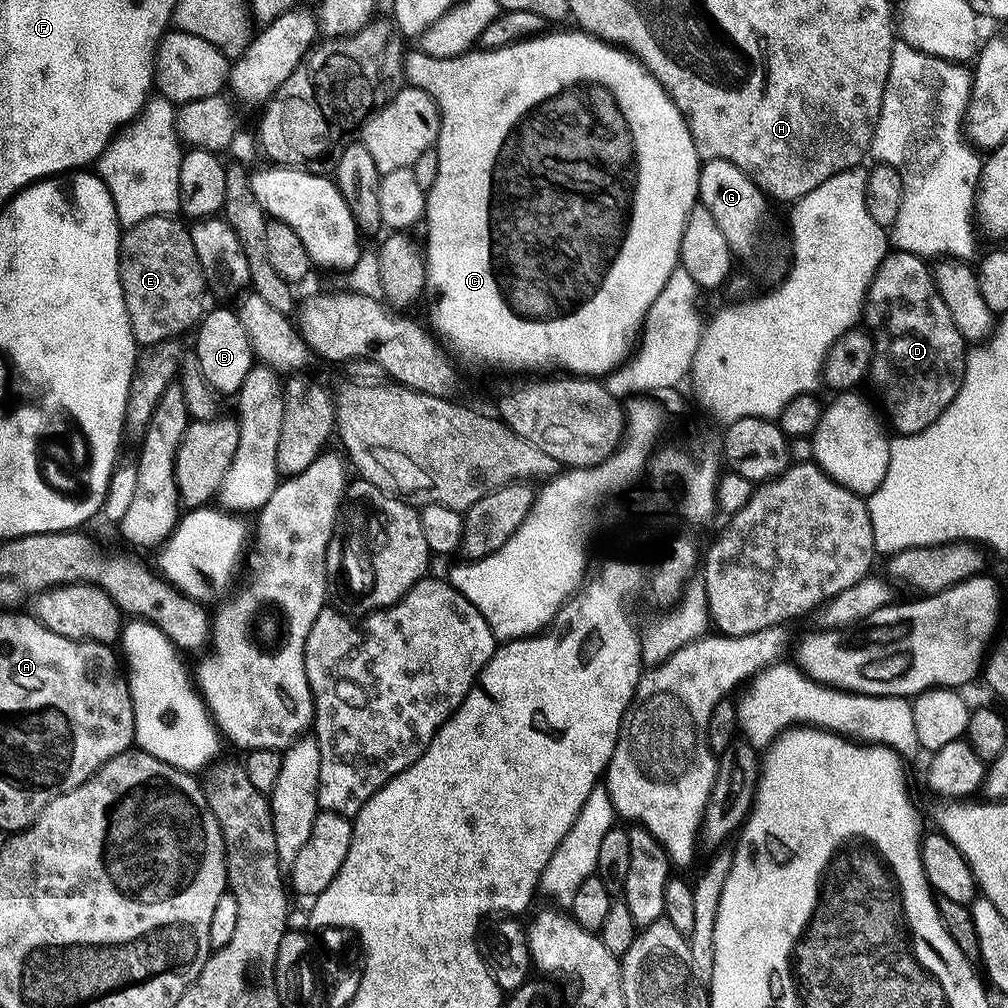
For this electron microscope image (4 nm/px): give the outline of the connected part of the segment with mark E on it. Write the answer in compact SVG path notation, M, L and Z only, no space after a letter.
M160 217L147 219L146 222L127 229L120 241L120 277L127 313L130 314L131 330L141 347L179 339L188 331L191 333L206 314L202 300L208 294L208 283L204 267L198 261L197 250L194 249L192 233L183 221Z

